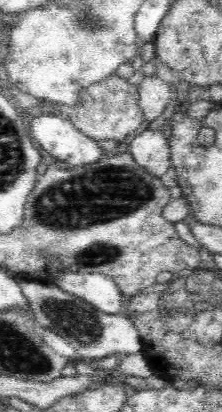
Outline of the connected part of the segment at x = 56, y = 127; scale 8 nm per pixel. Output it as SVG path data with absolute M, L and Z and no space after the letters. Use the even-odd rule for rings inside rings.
M57 115L33 117L30 136L65 165L90 164L107 155L98 140L83 134L71 121Z

